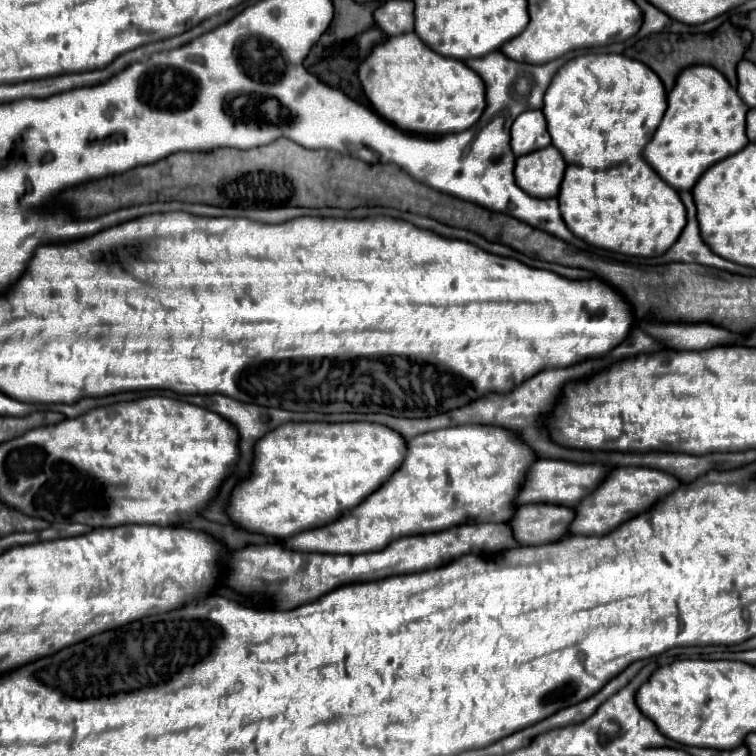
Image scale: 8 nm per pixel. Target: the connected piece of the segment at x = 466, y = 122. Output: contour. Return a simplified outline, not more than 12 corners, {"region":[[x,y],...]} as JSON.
{"region":[[414,32],[374,46],[358,76],[404,132],[462,132],[482,78]]}

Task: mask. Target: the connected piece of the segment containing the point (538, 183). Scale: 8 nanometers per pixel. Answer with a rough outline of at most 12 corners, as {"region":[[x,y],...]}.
{"region":[[556,146],[516,158],[516,184],[554,198],[566,160]]}

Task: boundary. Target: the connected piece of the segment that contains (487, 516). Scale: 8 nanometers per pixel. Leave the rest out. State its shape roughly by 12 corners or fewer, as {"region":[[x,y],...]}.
{"region":[[500,426],[408,440],[334,524],[280,544],[359,554],[508,522],[534,452]]}

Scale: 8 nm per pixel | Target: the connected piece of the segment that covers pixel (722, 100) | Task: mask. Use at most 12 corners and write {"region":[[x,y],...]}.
{"region":[[688,66],[644,158],[692,190],[736,154],[748,106],[722,72]]}

